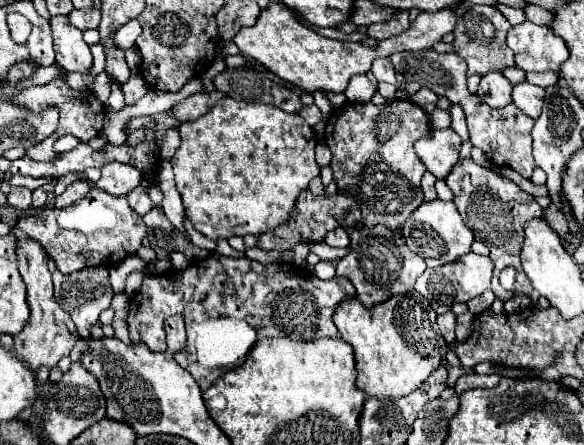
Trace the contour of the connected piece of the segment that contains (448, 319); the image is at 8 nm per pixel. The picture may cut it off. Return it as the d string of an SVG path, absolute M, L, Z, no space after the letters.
M448 311L448 313L444 313L444 315L438 315L438 321L436 321L436 323L438 323L438 327L440 327L446 343L450 345L450 343L456 339L456 335L454 335L454 327L456 327L456 317L454 317L454 313Z

